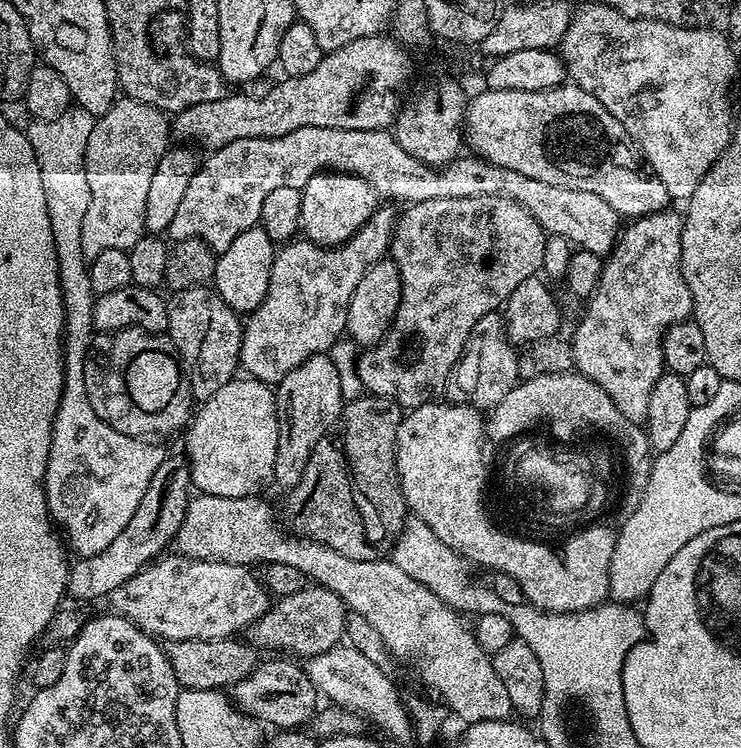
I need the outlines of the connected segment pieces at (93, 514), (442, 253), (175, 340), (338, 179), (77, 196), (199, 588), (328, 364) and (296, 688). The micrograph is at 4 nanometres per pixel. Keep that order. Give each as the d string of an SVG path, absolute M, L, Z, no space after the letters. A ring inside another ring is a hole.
M65 363L64 393L52 427L52 449L48 455L48 473L44 476L44 493L48 496L48 510L53 521L66 533L67 543L73 553L77 552L77 557L93 556L106 550L106 546L110 546L110 542L114 542L114 538L122 534L130 518L134 518L138 502L142 502L158 466L166 459L166 453L152 444L155 443L122 434L105 420L98 418L86 394L83 363Z
M475 196L474 198L450 198L439 202L429 202L427 204L409 204L403 209L402 215L396 221L396 230L392 233L392 246L390 249L390 258L398 266L400 271L400 304L396 307L396 319L392 321L388 331L384 334L384 339L375 345L371 350L364 350L360 356L360 361L356 364L356 376L360 379L360 384L365 393L374 396L385 396L395 400L401 409L411 410L435 401L436 392L443 393L450 377L455 369L456 363L464 352L464 347L468 341L470 330L478 326L478 318L486 314L497 311L518 290L521 282L526 282L526 278L537 275L544 266L544 254L546 251L546 234L538 222L527 210L506 198L497 196Z
M203 286L177 291L168 304L167 339L176 348L183 367L192 371L187 377L192 399L203 402L234 380L240 362L242 320L222 299L215 287Z
M319 172L300 192L302 210L300 227L303 235L323 248L335 248L345 244L376 212L378 197L371 184L351 172Z
M69 107L58 118L29 123L26 135L36 155L42 174L42 190L46 194L46 210L50 214L50 230L60 271L60 289L64 291L65 349L84 348L93 335L94 293L90 286L89 261L82 254L82 218L90 206L90 182L86 182L84 155L94 118L85 108ZM89 335L89 336L88 336Z
M179 554L165 555L148 565L110 597L113 613L127 616L137 628L164 642L186 639L226 639L243 633L249 624L262 618L270 607L270 593L251 567L213 560L189 560Z
M331 355L312 356L302 366L290 370L286 378L275 385L277 424L280 441L277 444L277 460L274 462L273 478L284 490L294 487L306 470L306 462L319 440L329 435L328 427L339 421L346 403L344 388L340 385L340 372Z
M288 658L272 659L276 660L265 659L257 664L248 677L242 678L234 685L235 703L257 721L265 725L273 724L273 729L276 730L307 725L318 712L318 707L316 708L318 693L312 679L306 675L299 663Z

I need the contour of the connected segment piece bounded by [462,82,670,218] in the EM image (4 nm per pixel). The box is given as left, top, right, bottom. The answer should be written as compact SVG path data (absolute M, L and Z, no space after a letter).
M571 82L559 84L550 90L483 90L467 101L464 110L462 129L466 144L481 160L497 164L510 170L526 174L526 178L538 178L538 182L547 182L549 186L562 186L566 190L590 190L598 194L621 218L639 218L655 212L665 211L669 207L670 197L664 183L653 176L652 169L644 162L630 134L586 90Z

